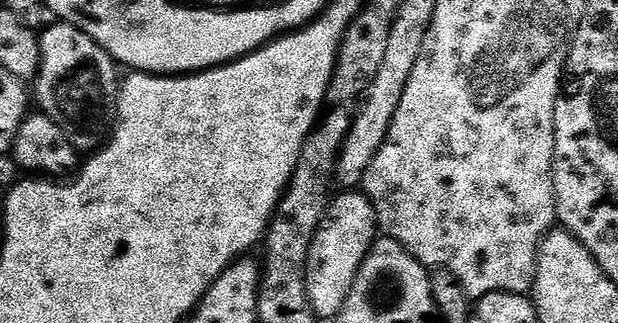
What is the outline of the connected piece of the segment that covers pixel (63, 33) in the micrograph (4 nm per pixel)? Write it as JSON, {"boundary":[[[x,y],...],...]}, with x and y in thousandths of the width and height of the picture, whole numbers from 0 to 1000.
{"boundary":[[[84,71],[68,93],[63,146],[66,207],[53,245],[55,322],[105,406],[129,477],[165,461],[189,372],[196,272],[189,192],[138,96],[107,71]]]}

